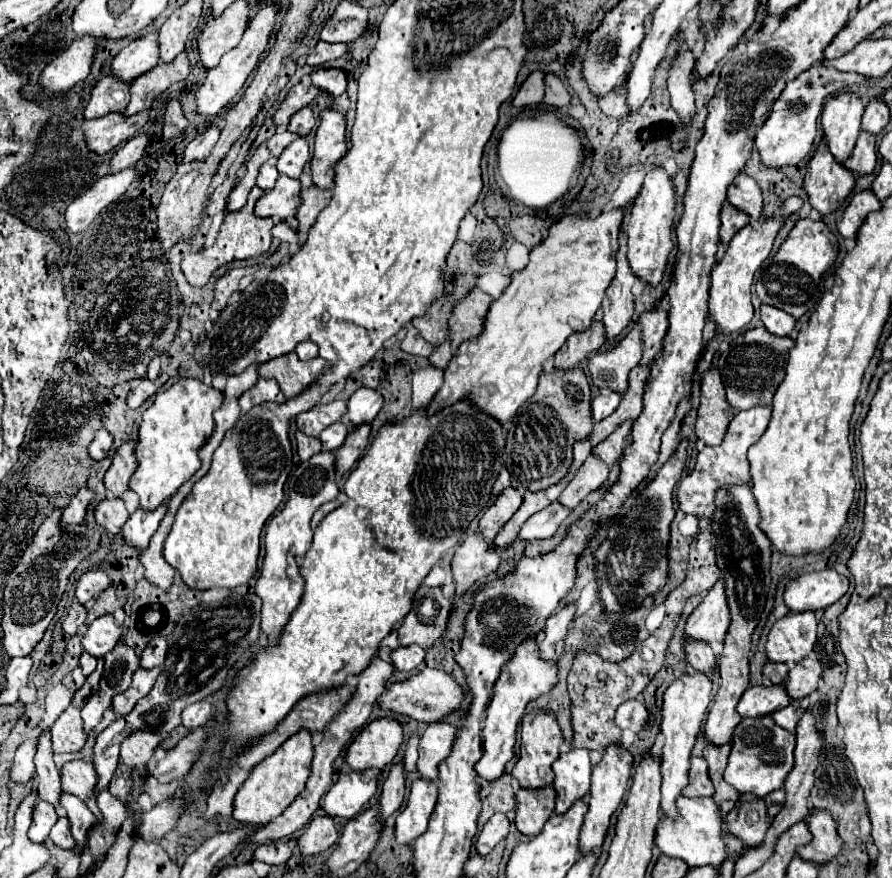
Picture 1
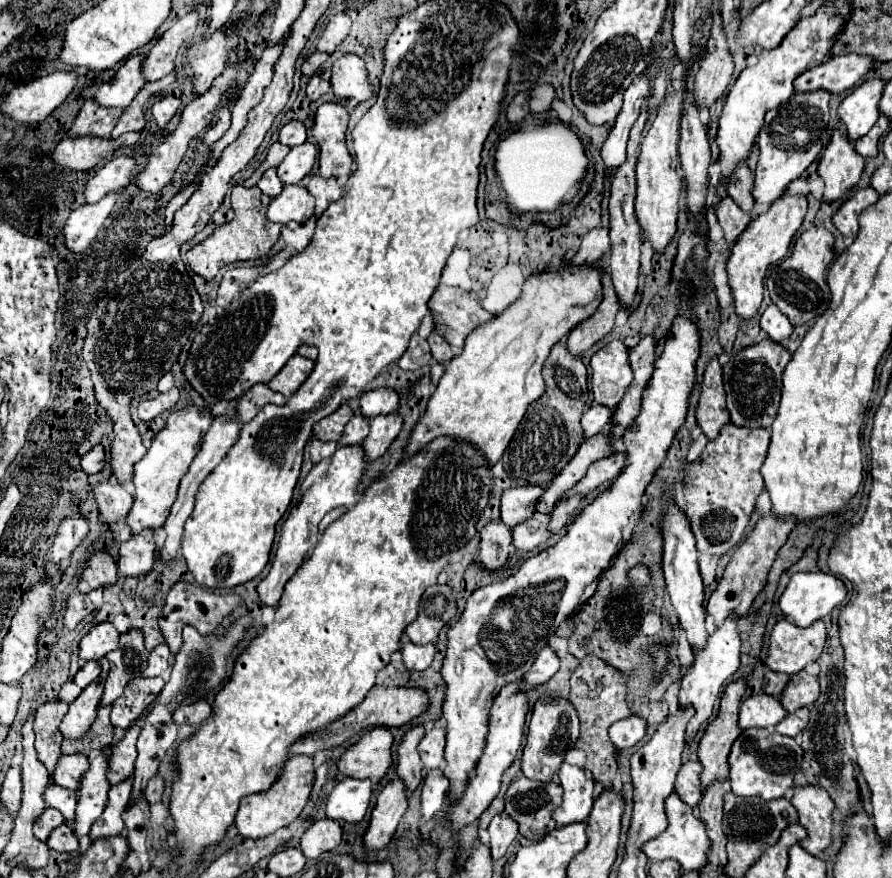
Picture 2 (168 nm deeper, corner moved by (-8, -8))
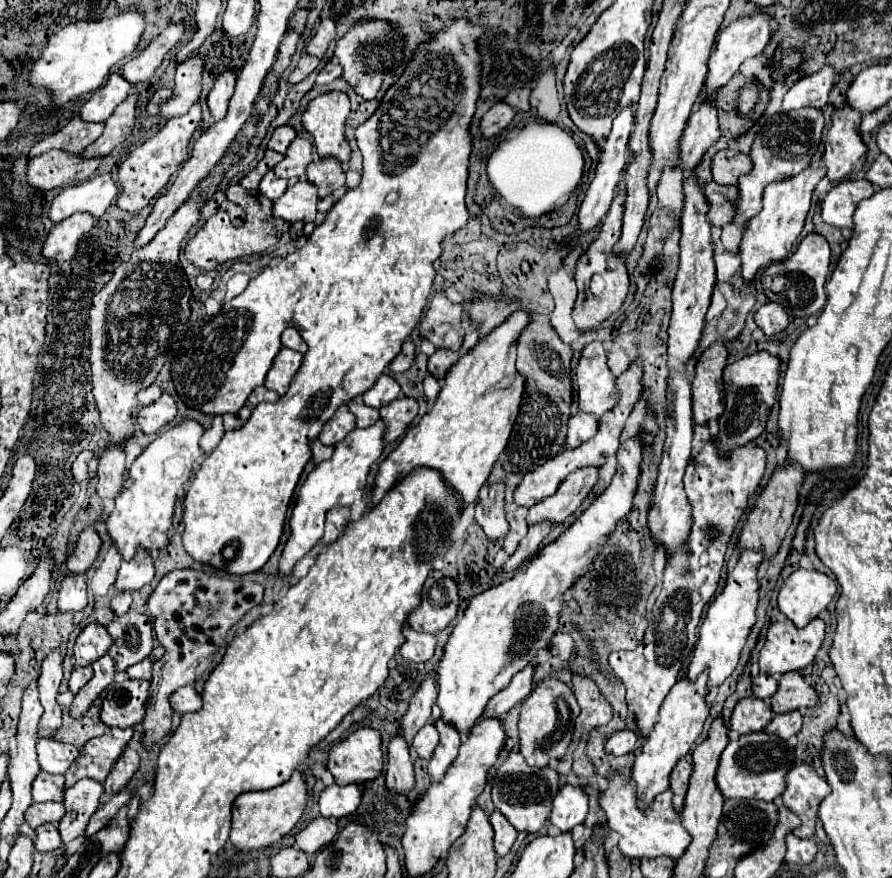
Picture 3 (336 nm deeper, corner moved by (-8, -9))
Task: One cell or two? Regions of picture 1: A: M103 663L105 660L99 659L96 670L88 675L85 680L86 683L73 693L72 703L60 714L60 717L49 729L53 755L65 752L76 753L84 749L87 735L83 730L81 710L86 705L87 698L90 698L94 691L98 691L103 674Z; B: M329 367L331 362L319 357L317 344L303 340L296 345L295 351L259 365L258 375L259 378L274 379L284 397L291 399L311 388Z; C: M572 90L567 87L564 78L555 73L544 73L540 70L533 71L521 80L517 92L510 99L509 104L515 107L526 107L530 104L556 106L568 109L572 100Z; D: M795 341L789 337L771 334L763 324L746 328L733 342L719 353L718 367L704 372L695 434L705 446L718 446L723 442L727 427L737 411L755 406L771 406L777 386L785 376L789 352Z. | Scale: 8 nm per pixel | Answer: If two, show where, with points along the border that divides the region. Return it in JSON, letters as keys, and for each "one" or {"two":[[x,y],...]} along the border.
{"A":"one","B":{"two":[[295,351],[295,354],[304,361],[318,357]]},"C":{"two":[[545,73],[544,89],[542,104]]},"D":{"two":[[717,368],[725,389],[726,401],[736,411]]}}

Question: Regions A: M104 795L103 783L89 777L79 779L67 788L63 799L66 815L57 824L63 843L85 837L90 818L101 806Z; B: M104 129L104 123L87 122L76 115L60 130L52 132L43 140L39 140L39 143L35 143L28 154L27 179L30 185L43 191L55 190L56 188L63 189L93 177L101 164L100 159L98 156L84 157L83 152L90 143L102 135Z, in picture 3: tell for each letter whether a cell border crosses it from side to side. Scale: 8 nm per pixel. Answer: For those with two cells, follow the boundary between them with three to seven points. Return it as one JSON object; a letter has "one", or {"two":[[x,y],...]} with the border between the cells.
{"A":"one","B":{"two":[[82,154],[55,147],[29,158]]}}

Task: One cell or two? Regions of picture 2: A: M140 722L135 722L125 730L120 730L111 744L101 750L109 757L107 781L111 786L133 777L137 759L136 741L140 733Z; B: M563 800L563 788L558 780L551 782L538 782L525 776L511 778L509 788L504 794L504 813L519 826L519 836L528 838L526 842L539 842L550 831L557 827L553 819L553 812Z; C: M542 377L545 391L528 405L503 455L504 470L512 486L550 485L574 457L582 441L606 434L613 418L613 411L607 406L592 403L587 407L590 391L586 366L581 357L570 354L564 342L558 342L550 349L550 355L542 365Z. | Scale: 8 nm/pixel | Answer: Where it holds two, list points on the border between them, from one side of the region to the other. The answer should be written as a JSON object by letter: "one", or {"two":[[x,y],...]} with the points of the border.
{"A":"one","B":"one","C":{"two":[[587,407],[579,420],[582,435],[585,438]]}}

